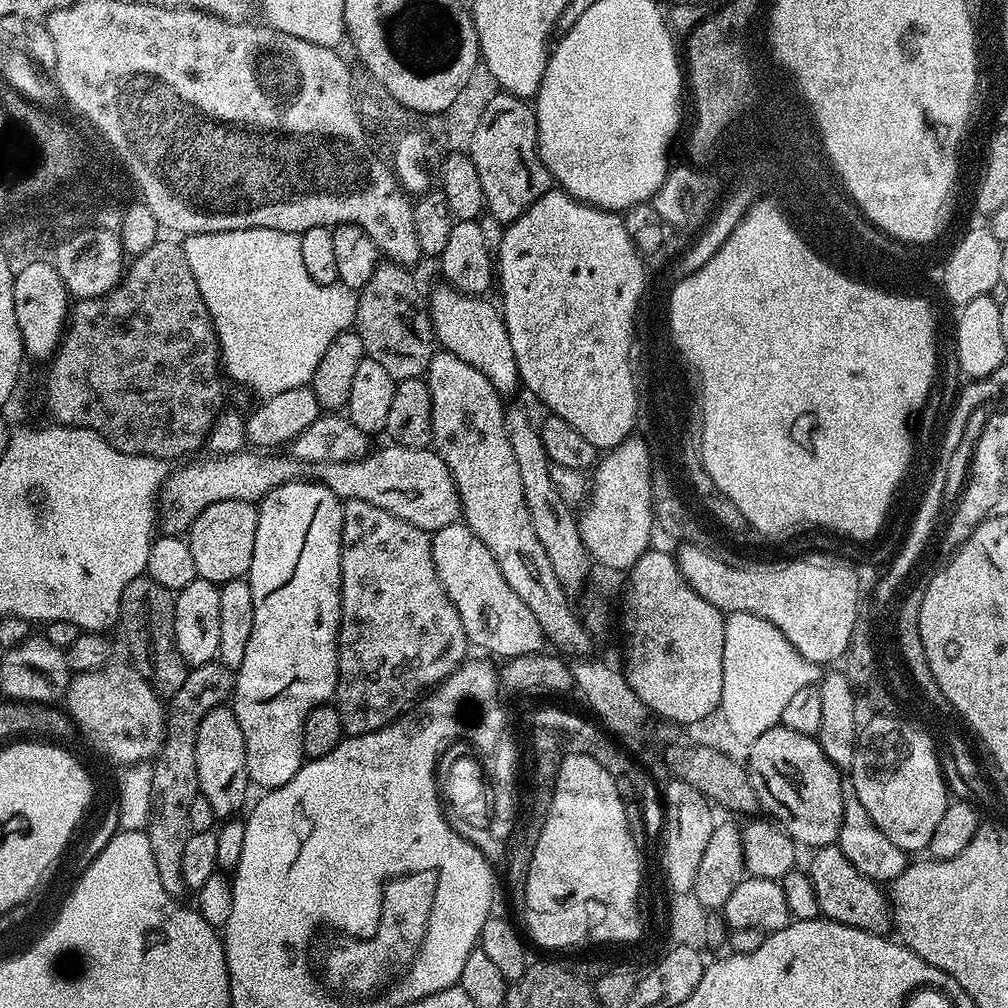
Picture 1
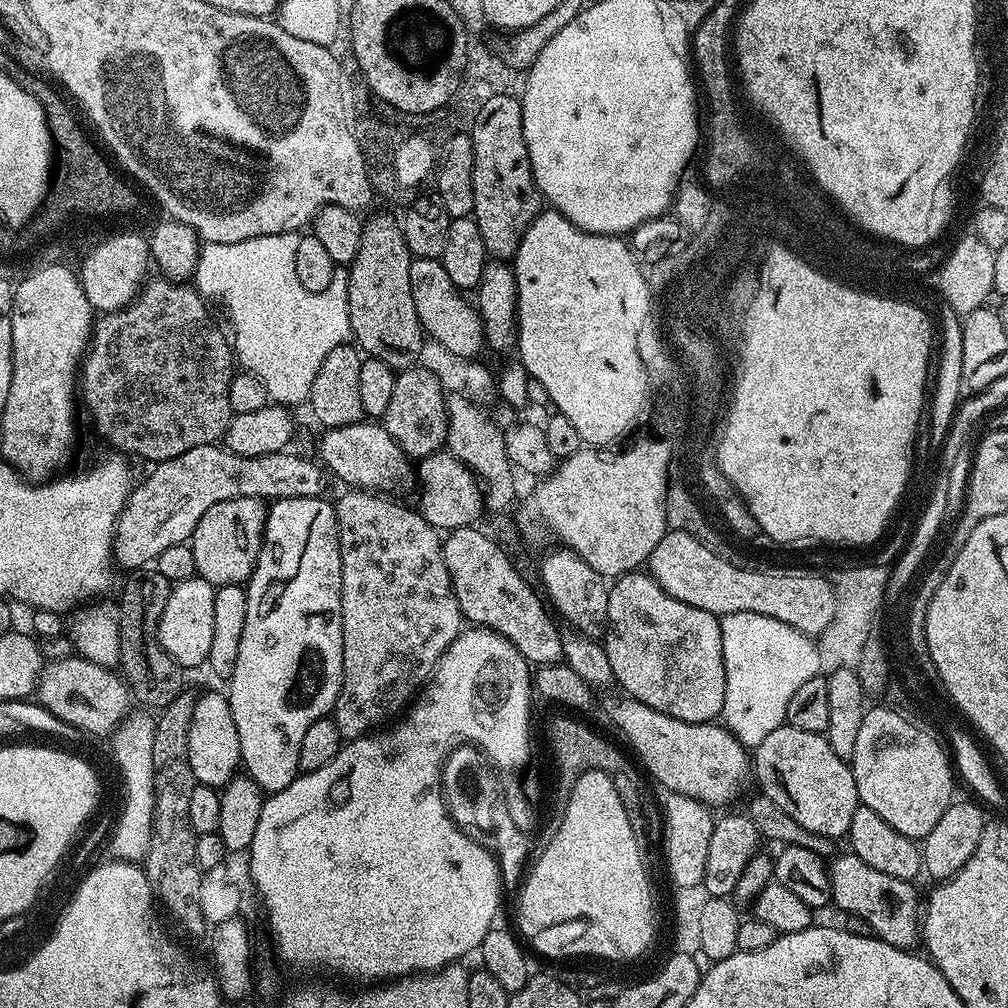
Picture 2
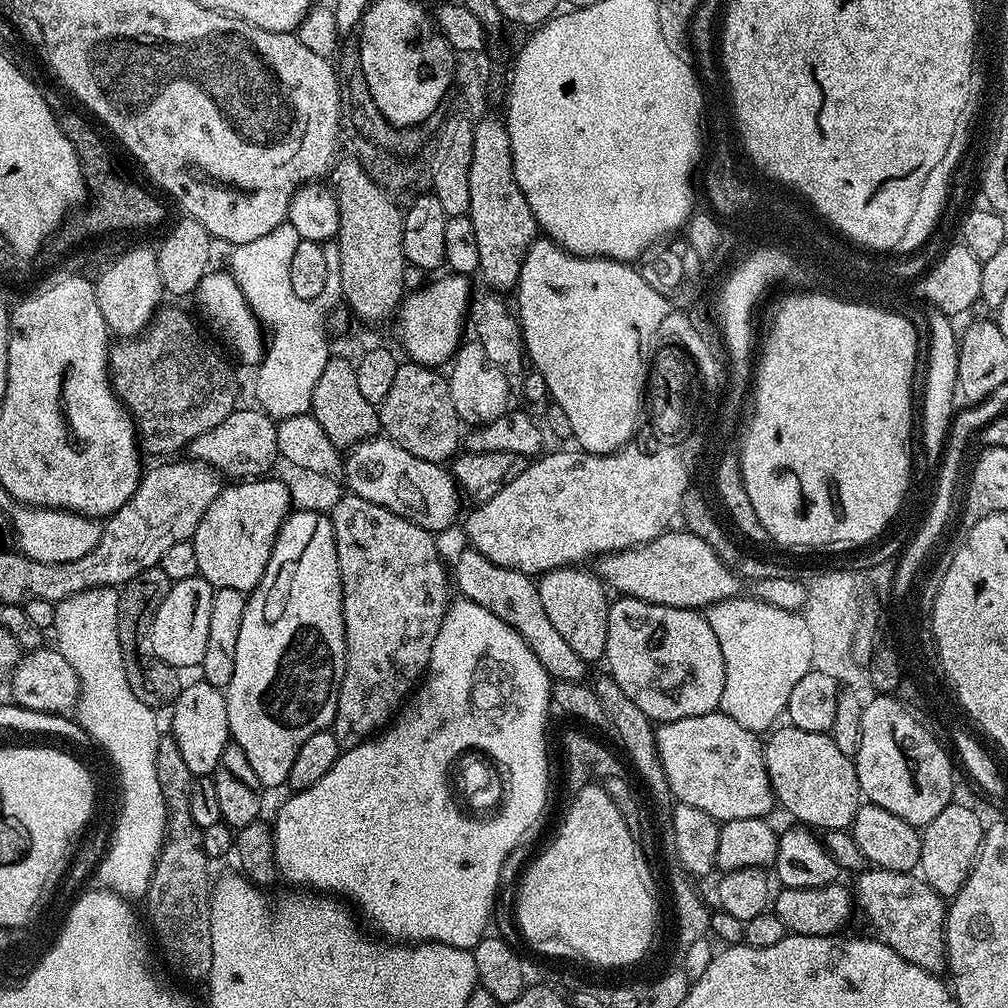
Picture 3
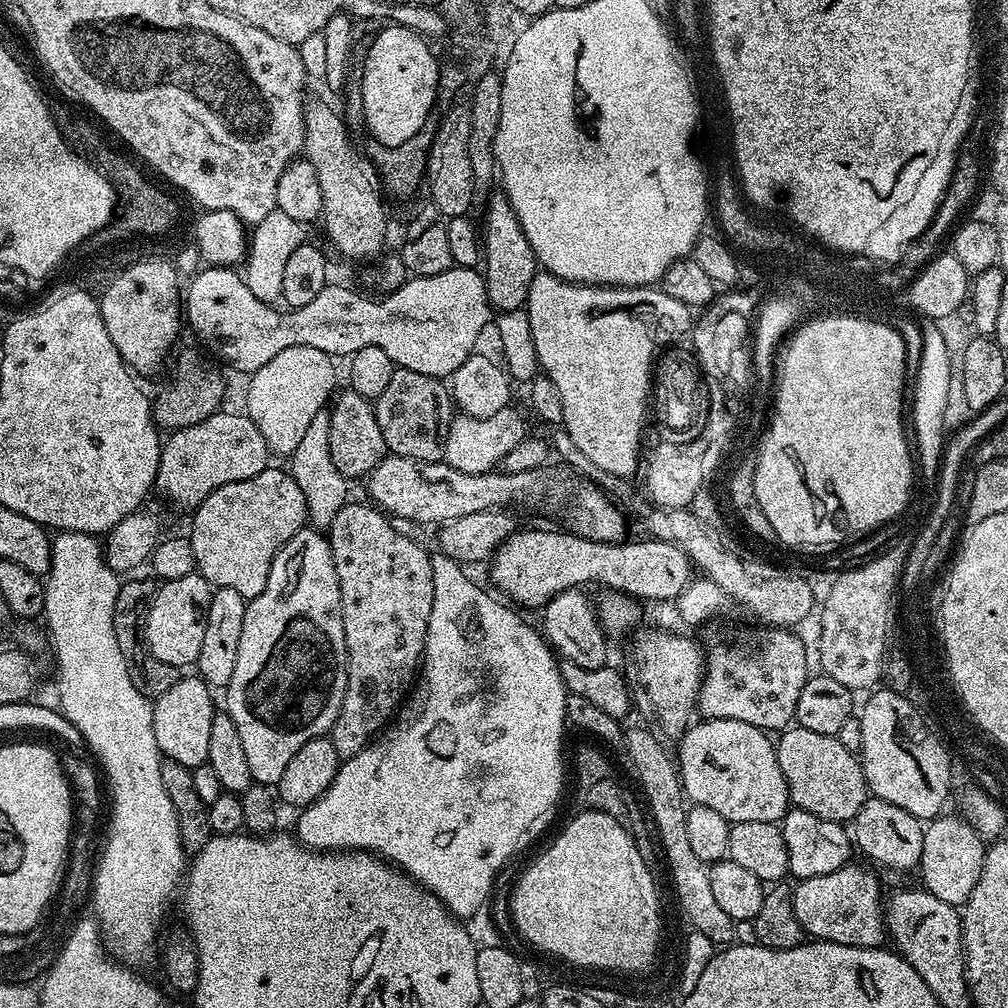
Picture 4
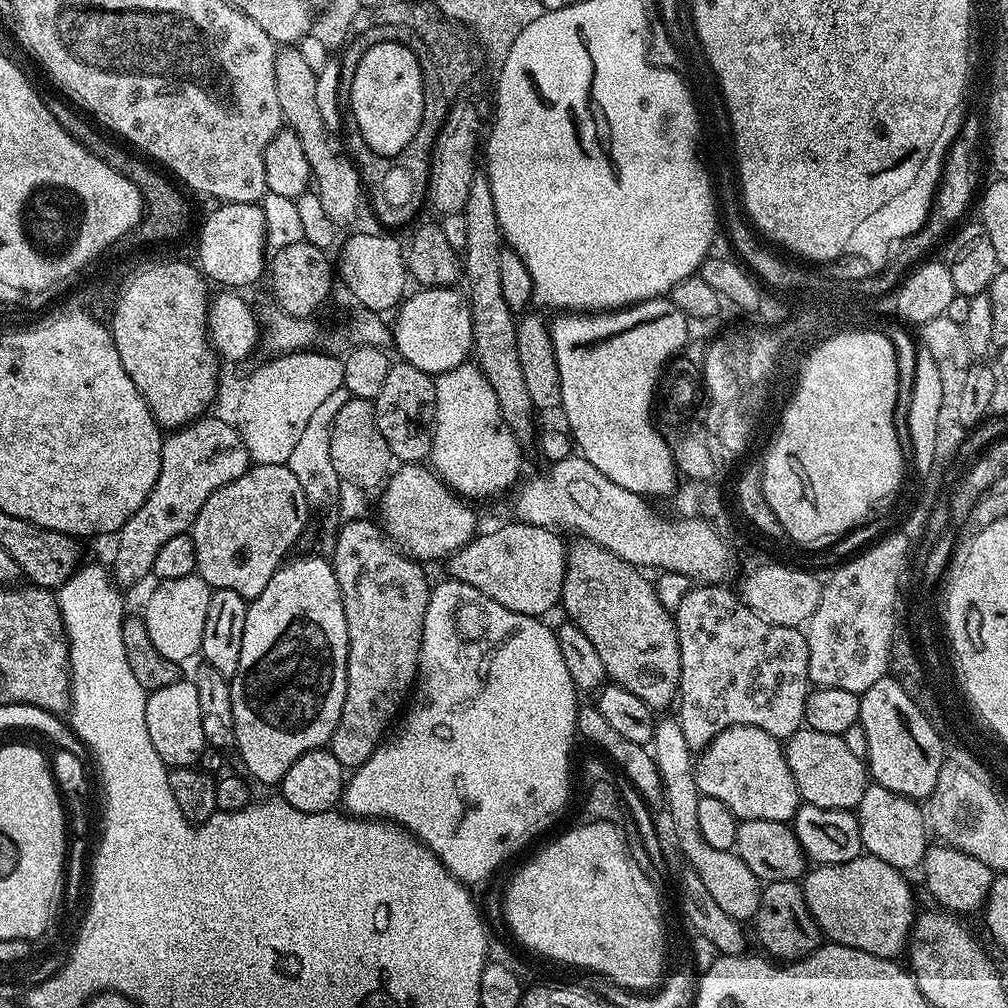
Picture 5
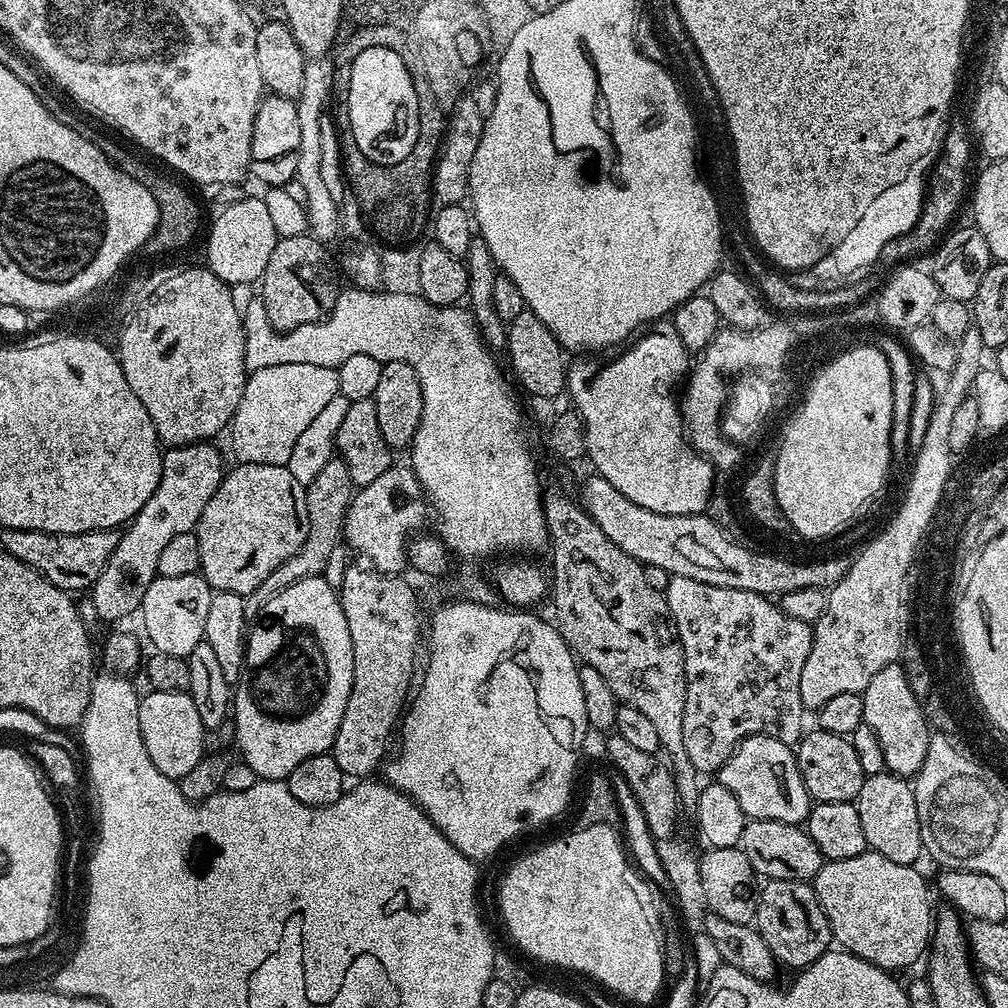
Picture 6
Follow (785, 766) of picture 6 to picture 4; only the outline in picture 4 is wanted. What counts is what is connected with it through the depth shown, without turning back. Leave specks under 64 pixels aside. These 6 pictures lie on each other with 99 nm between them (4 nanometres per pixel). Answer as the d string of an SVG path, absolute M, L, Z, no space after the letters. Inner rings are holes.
M730 718L693 723L678 741L678 767L685 797L692 804L710 806L731 825L783 821L790 807L788 787L782 766L778 766L773 737L768 736L763 728Z

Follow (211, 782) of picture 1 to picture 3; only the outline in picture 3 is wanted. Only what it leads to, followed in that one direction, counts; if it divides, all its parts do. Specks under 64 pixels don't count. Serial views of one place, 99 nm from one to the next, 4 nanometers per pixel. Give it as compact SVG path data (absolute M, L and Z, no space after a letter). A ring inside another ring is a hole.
M196 678L193 684L185 683L180 689L180 697L171 705L172 728L170 734L182 754L182 762L192 772L193 777L211 776L222 758L222 750L230 743L228 735L228 715L226 714L225 693L210 686L202 678Z

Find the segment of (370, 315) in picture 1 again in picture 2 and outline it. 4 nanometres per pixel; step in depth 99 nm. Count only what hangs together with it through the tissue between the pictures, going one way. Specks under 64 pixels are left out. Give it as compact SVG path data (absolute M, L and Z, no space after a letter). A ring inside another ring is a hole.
M389 215L384 220L376 220L372 228L364 228L358 254L353 258L347 269L349 272L346 273L348 313L355 343L361 353L367 354L371 359L386 362L386 366L393 370L413 367L417 363L416 355L423 350L424 340L426 341L426 333L419 322L410 292L409 271L412 259L412 251L406 246L403 227L397 221L395 224L395 219Z

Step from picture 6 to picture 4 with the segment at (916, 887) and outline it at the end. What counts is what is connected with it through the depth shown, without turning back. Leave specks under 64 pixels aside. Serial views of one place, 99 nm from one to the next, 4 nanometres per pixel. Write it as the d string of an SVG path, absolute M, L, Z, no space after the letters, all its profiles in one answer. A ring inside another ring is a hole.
M849 862L834 874L818 874L818 878L806 878L791 889L794 915L802 930L812 940L829 940L831 944L879 948L886 940L885 901L880 900L880 884L872 872L855 868Z

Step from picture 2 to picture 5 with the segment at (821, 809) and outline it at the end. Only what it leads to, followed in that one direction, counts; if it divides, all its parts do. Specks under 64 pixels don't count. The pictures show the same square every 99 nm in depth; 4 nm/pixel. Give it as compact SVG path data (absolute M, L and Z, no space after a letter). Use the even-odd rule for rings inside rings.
M802 726L784 744L784 757L794 774L794 782L805 804L822 806L826 810L855 810L862 802L870 783L865 761L859 760L846 746L843 736L822 734L822 730Z

